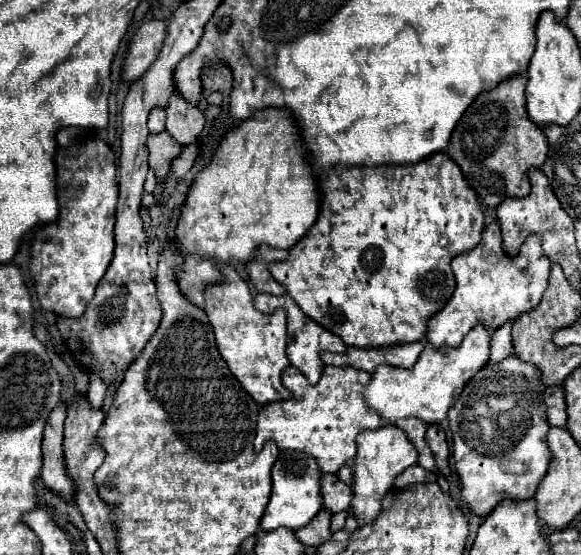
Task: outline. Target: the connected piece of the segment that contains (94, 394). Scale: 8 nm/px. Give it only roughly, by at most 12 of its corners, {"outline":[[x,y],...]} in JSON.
{"outline":[[91,373],[89,401],[93,407],[103,403],[107,381]]}

